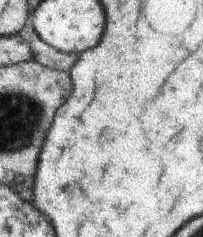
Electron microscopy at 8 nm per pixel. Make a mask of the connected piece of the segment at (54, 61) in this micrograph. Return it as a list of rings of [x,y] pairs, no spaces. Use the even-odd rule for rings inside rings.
[[[25,26],[18,31],[18,35],[30,45],[32,49],[32,59],[44,67],[57,71],[69,73],[74,63],[78,60],[79,55],[76,53],[65,53],[52,49],[48,43],[44,43],[38,33],[32,26]]]

